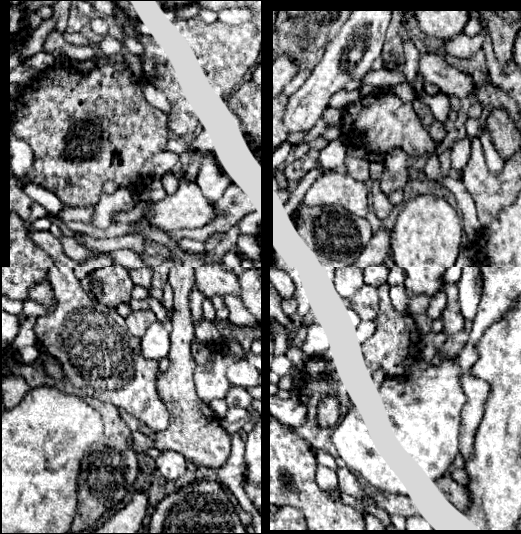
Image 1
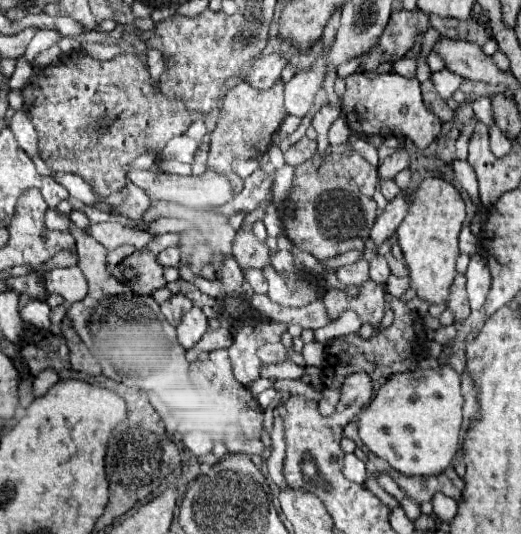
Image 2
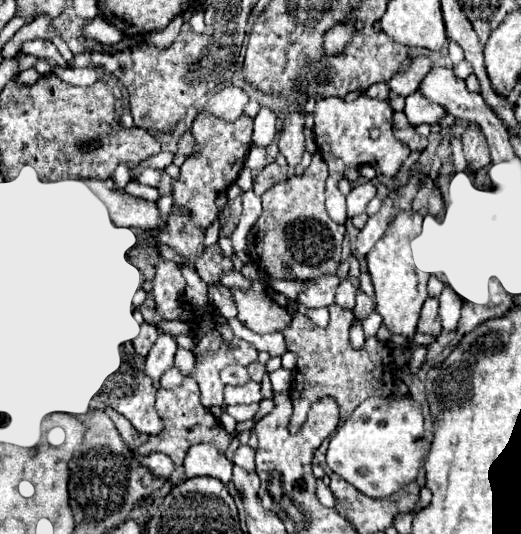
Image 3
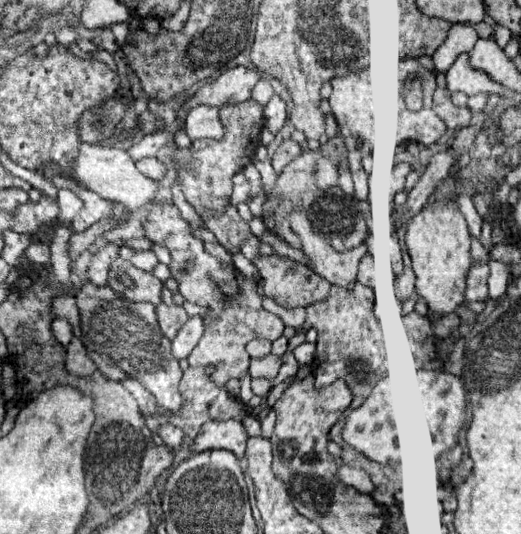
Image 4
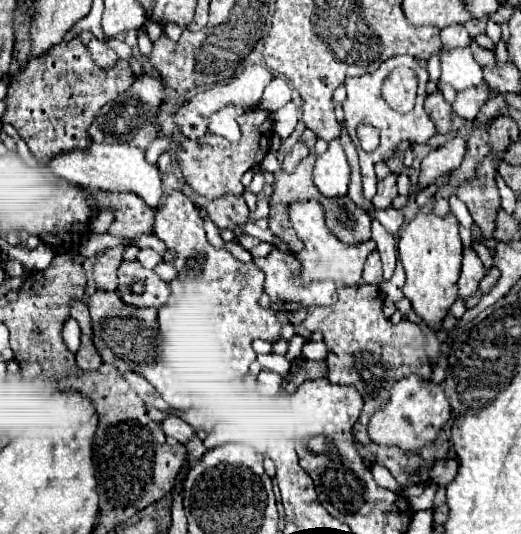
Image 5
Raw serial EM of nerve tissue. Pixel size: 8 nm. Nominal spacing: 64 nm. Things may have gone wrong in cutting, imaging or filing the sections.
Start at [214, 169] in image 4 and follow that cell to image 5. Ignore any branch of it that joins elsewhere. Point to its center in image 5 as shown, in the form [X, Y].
[213, 166]

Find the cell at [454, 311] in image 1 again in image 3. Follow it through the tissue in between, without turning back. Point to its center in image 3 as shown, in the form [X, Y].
[430, 323]

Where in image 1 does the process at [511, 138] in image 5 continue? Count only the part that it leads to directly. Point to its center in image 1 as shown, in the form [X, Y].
[507, 140]

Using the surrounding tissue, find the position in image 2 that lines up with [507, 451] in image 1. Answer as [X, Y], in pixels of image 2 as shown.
[511, 449]

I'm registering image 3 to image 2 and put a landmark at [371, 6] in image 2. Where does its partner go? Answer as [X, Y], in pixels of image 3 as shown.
[342, 32]

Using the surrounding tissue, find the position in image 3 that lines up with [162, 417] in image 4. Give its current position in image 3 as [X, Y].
[141, 441]

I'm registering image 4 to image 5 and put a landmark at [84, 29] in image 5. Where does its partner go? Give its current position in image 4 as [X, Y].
[64, 31]

